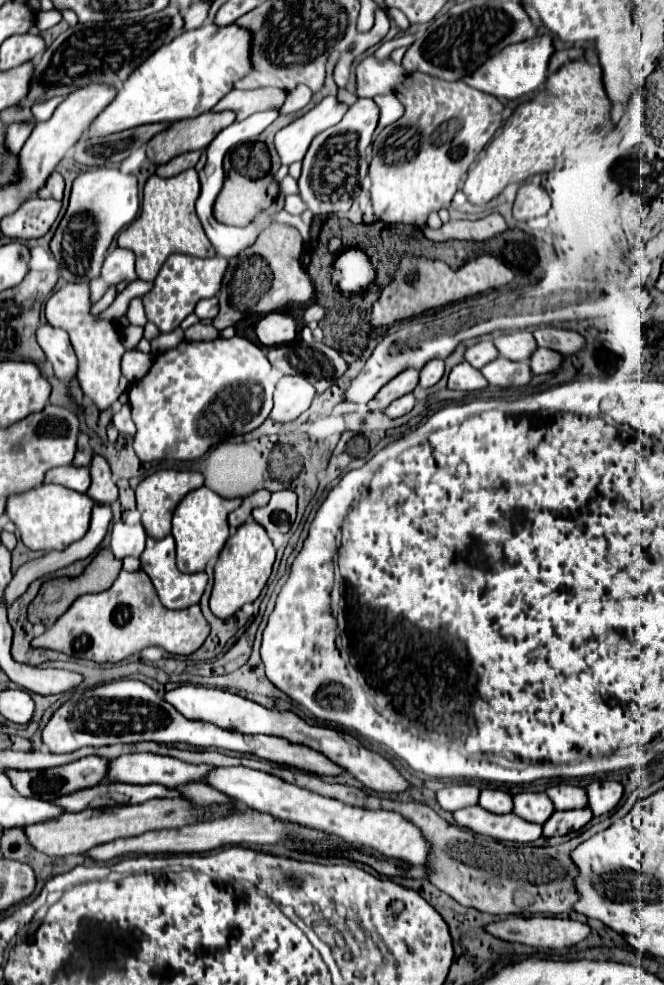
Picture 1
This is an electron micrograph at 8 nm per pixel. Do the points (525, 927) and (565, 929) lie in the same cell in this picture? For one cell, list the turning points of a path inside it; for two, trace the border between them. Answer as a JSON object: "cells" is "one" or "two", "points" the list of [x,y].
{"cells":"one","points":[[545,923]]}

